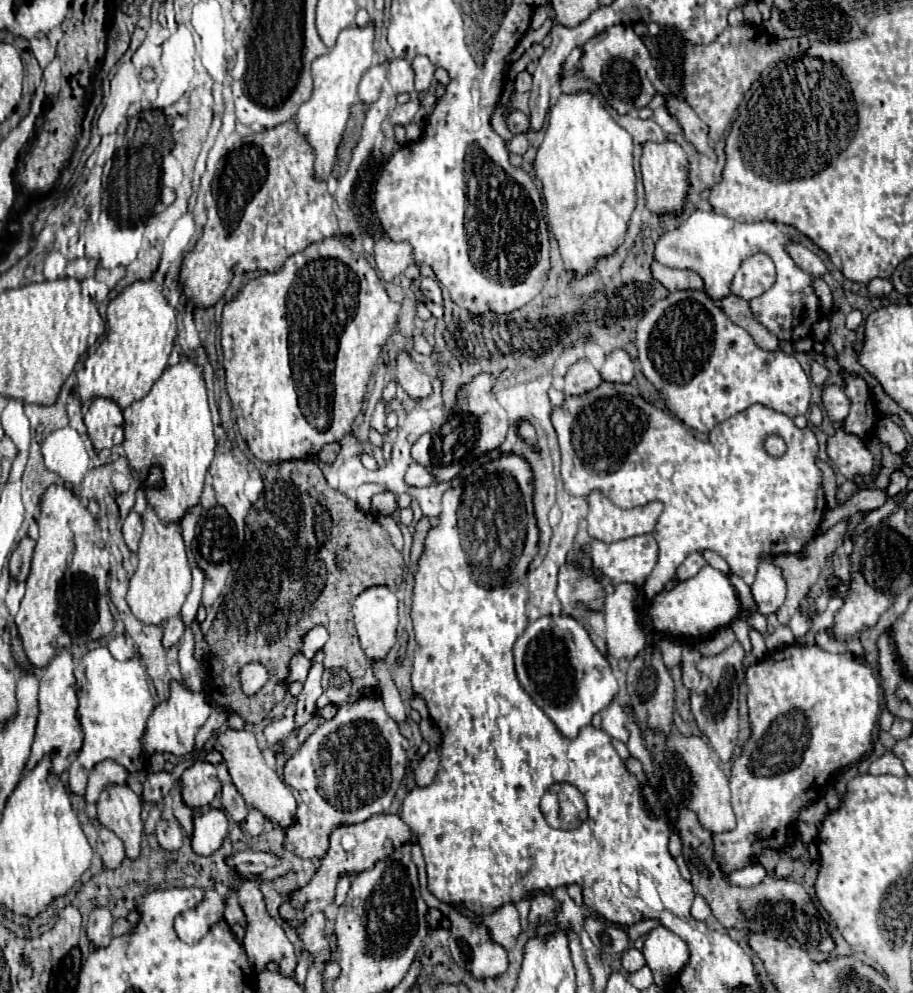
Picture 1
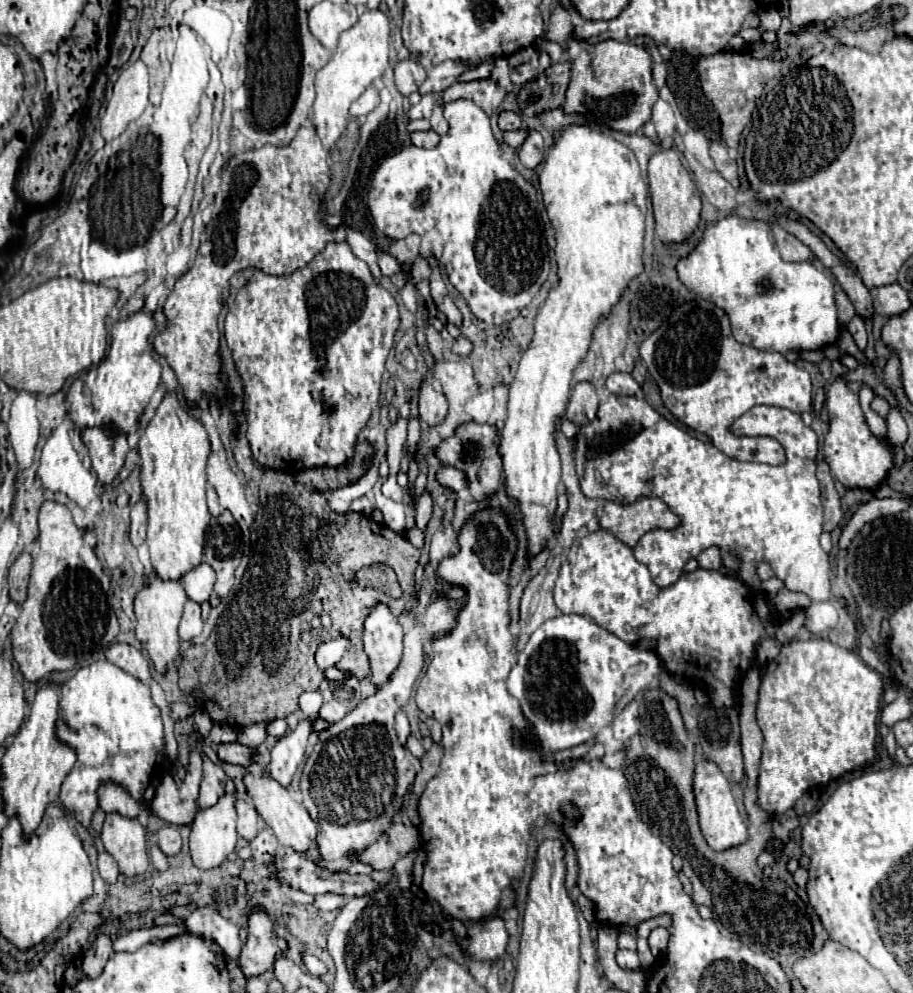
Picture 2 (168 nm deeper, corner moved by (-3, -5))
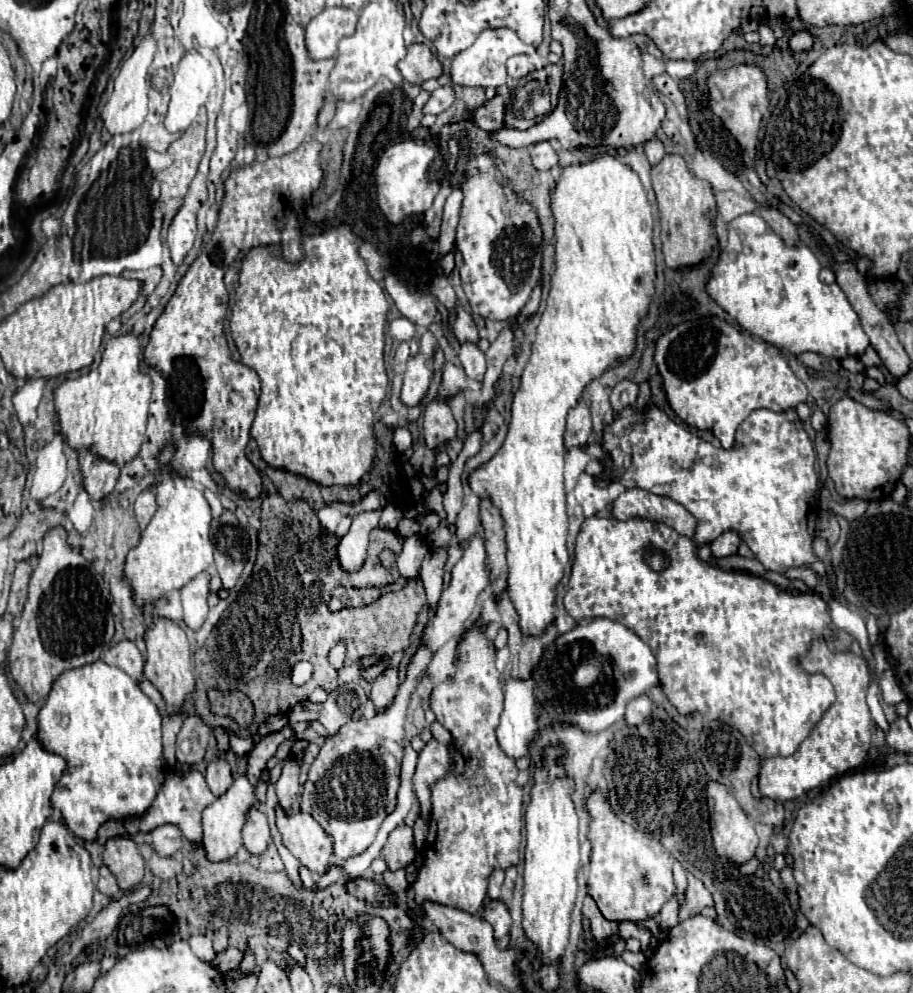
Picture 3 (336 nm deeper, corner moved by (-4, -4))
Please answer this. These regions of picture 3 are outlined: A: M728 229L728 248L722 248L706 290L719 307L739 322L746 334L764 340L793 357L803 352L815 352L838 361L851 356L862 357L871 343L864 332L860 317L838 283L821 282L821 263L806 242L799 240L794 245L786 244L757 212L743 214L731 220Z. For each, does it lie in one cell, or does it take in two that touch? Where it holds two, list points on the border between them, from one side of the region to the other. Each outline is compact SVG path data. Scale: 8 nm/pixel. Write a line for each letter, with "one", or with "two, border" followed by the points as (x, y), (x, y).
A: one

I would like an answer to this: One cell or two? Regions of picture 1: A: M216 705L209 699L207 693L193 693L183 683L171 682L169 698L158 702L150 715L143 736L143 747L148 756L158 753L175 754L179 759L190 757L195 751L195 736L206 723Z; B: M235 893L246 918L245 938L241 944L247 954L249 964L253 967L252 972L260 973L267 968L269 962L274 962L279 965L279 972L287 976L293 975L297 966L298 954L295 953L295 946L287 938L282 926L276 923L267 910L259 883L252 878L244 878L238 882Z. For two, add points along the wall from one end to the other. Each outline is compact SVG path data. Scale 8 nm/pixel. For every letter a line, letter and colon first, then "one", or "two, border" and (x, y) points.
A: one
B: one

